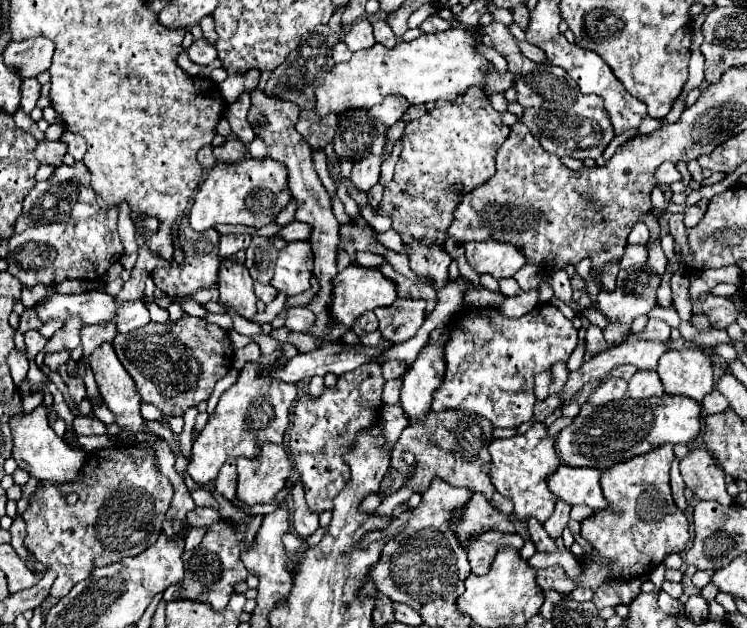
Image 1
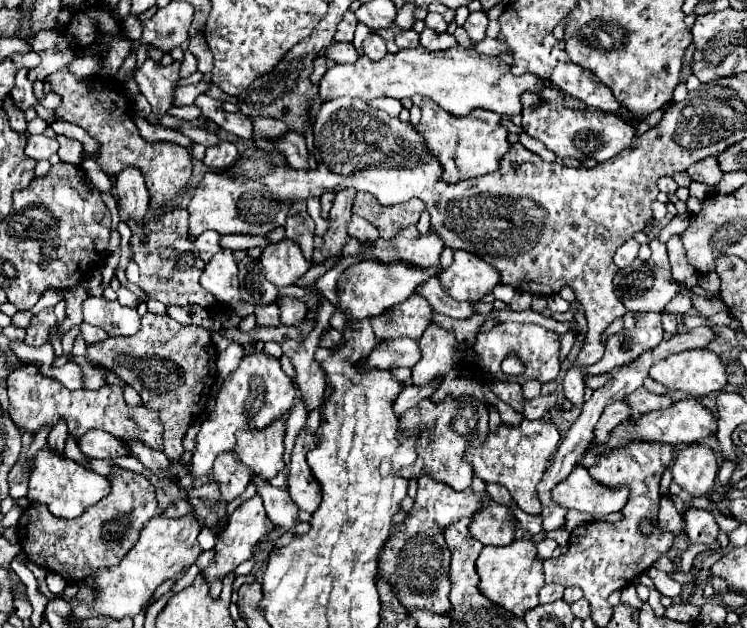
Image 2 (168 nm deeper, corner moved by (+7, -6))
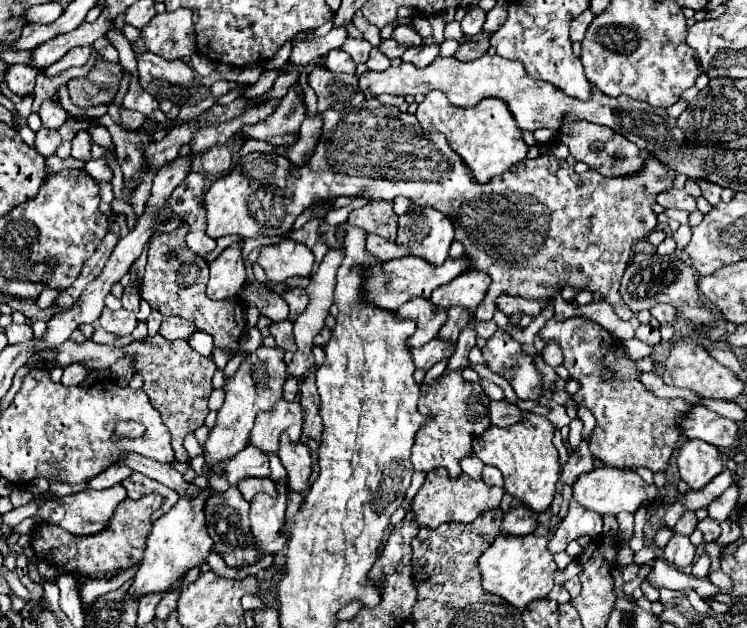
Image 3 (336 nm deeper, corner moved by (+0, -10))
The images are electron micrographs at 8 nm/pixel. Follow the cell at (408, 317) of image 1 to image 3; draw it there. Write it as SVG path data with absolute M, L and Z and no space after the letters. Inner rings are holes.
M409 299L409 303L397 309L397 315L403 315L403 319L413 319L417 323L417 331L409 339L411 347L423 347L425 343L435 339L441 325L447 321L447 311L433 307L429 299Z

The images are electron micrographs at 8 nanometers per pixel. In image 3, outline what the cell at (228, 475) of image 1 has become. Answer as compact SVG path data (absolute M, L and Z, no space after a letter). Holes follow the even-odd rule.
M247 445L241 453L231 457L225 465L225 475L231 485L237 485L247 477L269 477L269 457L253 445Z

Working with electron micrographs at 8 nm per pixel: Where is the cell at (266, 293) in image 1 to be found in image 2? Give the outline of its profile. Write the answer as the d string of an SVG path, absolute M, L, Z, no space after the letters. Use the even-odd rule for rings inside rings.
M276 303L270 305L256 305L254 315L258 319L258 325L280 325L280 309Z

